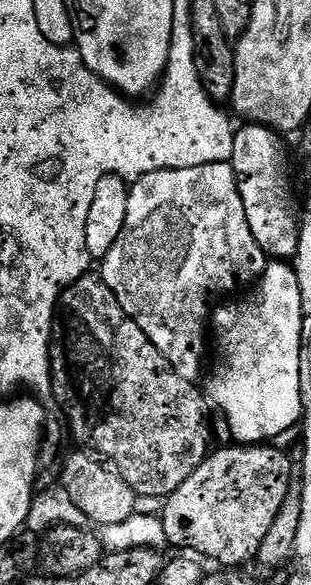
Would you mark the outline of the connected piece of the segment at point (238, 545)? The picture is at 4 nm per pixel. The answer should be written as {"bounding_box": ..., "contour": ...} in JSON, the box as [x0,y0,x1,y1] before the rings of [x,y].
{"bounding_box":[162,444,292,568],"contour":[[[231,444],[232,446],[228,446],[225,450],[216,450],[213,449],[211,453],[209,453],[208,457],[205,458],[204,463],[191,474],[189,478],[187,478],[182,485],[180,485],[173,494],[169,494],[166,501],[163,503],[164,506],[164,514],[162,513],[162,521],[164,524],[164,536],[167,542],[167,545],[172,546],[181,546],[181,551],[191,552],[193,555],[202,556],[200,554],[205,554],[208,558],[217,558],[218,561],[224,562],[220,564],[225,564],[227,567],[236,567],[242,568],[245,564],[246,560],[254,560],[258,557],[259,548],[261,548],[262,540],[264,536],[267,534],[267,530],[269,528],[269,523],[267,521],[264,522],[242,522],[240,521],[240,517],[243,516],[244,510],[243,506],[248,506],[252,502],[252,498],[256,498],[259,494],[264,494],[267,490],[272,490],[275,486],[283,487],[286,481],[289,481],[291,474],[291,466],[292,461],[289,458],[289,455],[279,450],[276,447],[276,444]]]}

